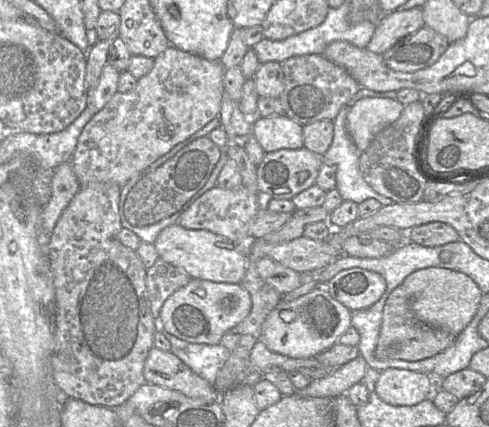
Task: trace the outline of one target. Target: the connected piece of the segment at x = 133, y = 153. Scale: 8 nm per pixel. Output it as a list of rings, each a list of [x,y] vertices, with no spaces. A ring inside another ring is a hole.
[[[171,45],[155,57],[152,70],[138,79],[135,88],[128,93],[116,92],[82,130],[70,161],[80,187],[101,182],[123,187],[135,174],[219,117],[225,70],[220,61],[209,61]]]

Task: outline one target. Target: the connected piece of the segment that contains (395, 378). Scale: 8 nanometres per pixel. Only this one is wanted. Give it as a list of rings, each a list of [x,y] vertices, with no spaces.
[[[390,368],[380,372],[375,391],[387,404],[412,406],[428,399],[431,377],[421,372]]]

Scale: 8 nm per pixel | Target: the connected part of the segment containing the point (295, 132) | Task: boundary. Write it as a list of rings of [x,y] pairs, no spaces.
[[[285,114],[251,119],[253,135],[266,153],[304,147],[303,126]]]

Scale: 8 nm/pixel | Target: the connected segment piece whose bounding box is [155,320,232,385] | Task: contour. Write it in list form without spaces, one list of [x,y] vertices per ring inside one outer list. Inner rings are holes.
[[[155,320],[157,331],[162,332],[171,344],[171,352],[183,361],[194,373],[214,385],[218,371],[232,352],[226,347],[189,343],[168,333],[160,320]]]

